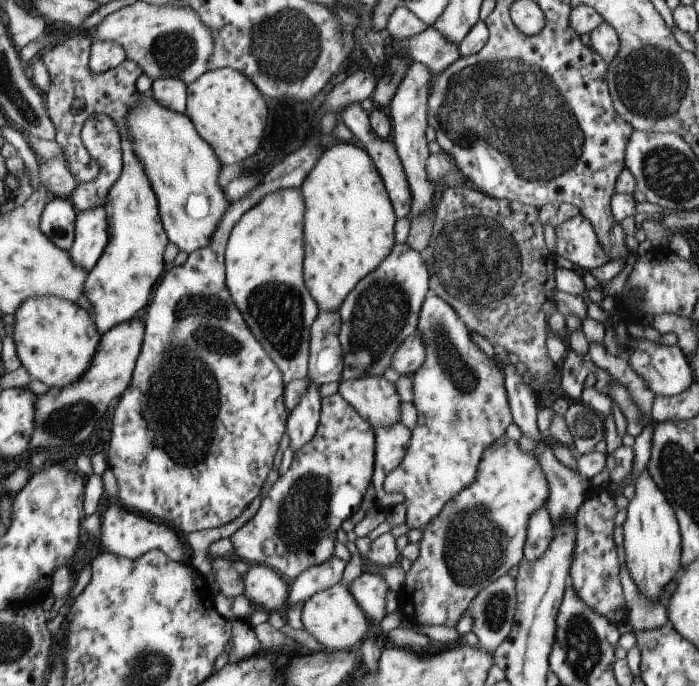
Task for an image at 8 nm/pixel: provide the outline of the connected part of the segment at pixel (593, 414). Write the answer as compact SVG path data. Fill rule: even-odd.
M580 400L570 401L564 418L580 455L595 451L594 446L605 438L604 417Z

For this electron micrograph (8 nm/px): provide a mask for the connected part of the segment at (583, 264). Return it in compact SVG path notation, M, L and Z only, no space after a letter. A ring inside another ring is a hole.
M581 215L574 216L571 220L556 227L556 253L564 259L572 262L580 271L595 271L610 262L602 244L598 241L592 224Z

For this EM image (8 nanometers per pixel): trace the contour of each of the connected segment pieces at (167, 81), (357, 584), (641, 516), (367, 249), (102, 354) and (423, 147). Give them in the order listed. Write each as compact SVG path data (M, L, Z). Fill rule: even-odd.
M159 77L155 79L150 93L162 107L178 113L187 110L187 85L173 77Z
M362 572L349 588L367 618L380 623L386 616L386 596L389 590L384 577Z
M642 470L635 480L636 492L629 501L624 531L624 543L620 549L624 566L638 586L639 592L652 601L659 602L663 589L682 570L681 531L669 502L658 489L648 470Z
M355 141L340 142L340 144L332 146L332 148L322 151L313 170L310 170L309 176L306 176L305 181L302 182L300 193L304 196L303 202L306 210L303 225L303 248L305 252L305 258L303 260L304 284L306 284L306 289L309 291L312 298L314 298L319 309L338 311L344 301L344 296L348 296L348 292L350 292L362 278L365 278L370 272L373 272L386 259L386 256L390 255L390 252L396 243L395 225L397 217L394 213L392 202L384 187L383 179L381 178L379 171L376 169L374 162L370 159L370 156L365 152L362 146Z
M139 320L118 324L101 336L100 343L96 348L90 367L82 374L82 377L66 387L50 387L43 396L35 398L34 431L32 432L29 448L41 452L44 448L64 448L74 446L86 441L94 427L105 415L112 400L119 400L121 395L132 381L138 356L141 352L145 327Z
M412 62L407 76L399 85L395 96L392 98L387 109L388 116L393 123L393 132L390 139L394 141L398 157L403 165L404 173L412 194L412 205L410 215L407 217L412 220L424 211L432 210L436 204L436 190L429 184L425 172L425 163L430 156L426 139L427 124L427 101L429 98L429 81L432 72L424 67L420 62Z

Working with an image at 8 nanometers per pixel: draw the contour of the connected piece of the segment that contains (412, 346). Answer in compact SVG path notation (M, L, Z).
M417 334L407 337L404 343L393 353L391 366L401 375L412 375L422 367L425 360L425 345Z

